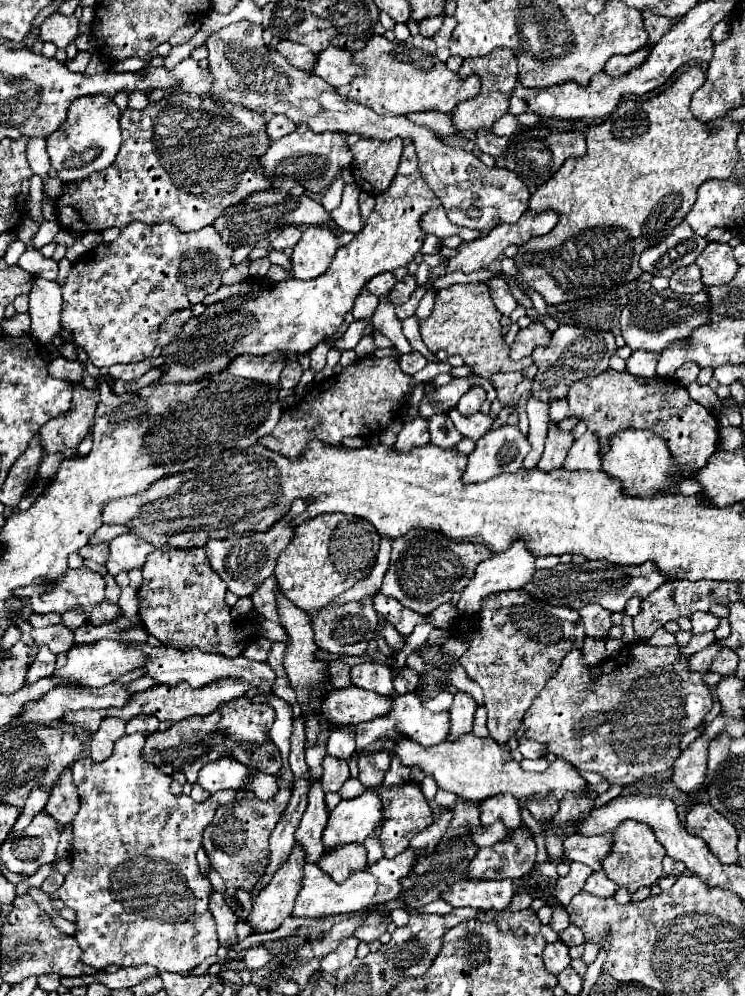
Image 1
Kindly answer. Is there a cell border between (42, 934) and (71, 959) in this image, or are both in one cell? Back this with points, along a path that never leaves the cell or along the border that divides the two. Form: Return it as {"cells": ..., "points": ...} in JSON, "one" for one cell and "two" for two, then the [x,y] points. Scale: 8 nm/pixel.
{"cells":"one","points":[[70,960]]}

